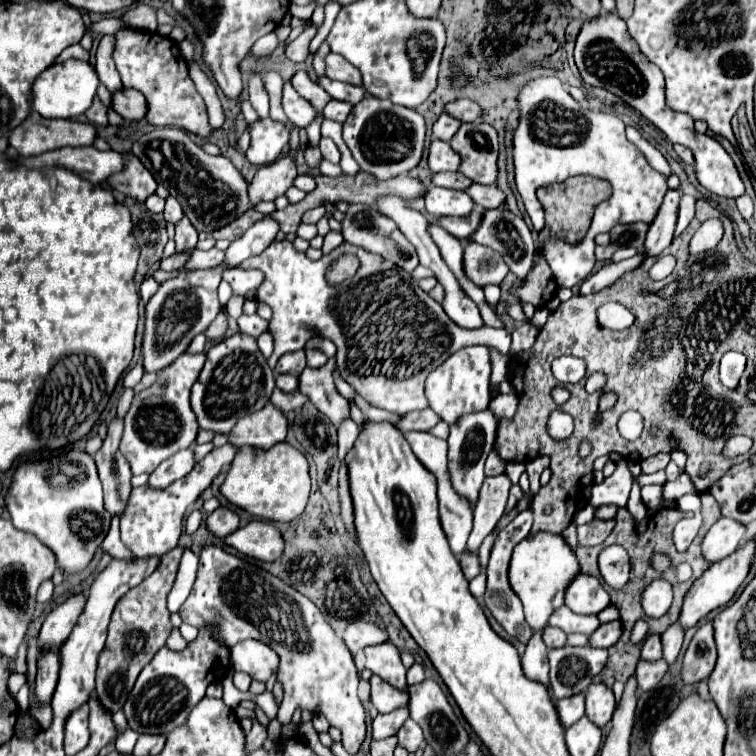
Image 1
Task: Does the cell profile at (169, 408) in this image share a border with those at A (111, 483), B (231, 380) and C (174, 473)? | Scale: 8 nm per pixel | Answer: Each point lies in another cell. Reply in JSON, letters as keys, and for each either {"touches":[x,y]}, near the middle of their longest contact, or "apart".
{"A":{"touches":[122,452]},"B":{"touches":[190,392]},"C":{"touches":[170,456]}}

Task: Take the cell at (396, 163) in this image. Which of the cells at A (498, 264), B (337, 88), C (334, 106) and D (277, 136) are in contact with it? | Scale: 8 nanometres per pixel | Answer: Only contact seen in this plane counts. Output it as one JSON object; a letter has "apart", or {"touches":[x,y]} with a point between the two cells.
{"A":"apart","B":{"touches":[360,100]},"C":{"touches":[348,115]},"D":"apart"}

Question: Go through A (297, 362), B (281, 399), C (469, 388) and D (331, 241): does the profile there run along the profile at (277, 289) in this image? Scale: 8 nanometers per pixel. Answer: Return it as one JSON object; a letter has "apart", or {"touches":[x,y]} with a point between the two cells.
{"A":{"touches":[284,354]},"B":"apart","C":{"touches":[453,353]},"D":{"touches":[333,249]}}

